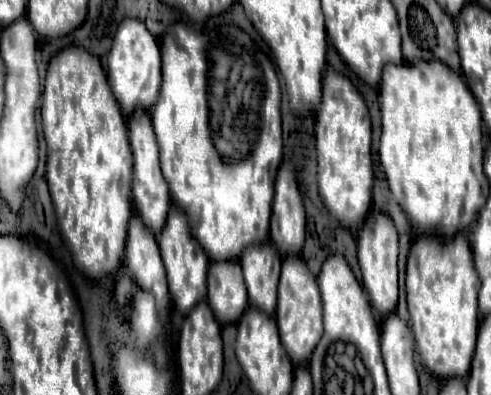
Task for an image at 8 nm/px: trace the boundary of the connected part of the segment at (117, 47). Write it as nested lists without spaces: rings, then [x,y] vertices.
[[[125,18],[119,24],[107,58],[107,74],[111,90],[125,114],[131,114],[135,108],[151,108],[155,104],[161,84],[159,42],[139,18]]]

